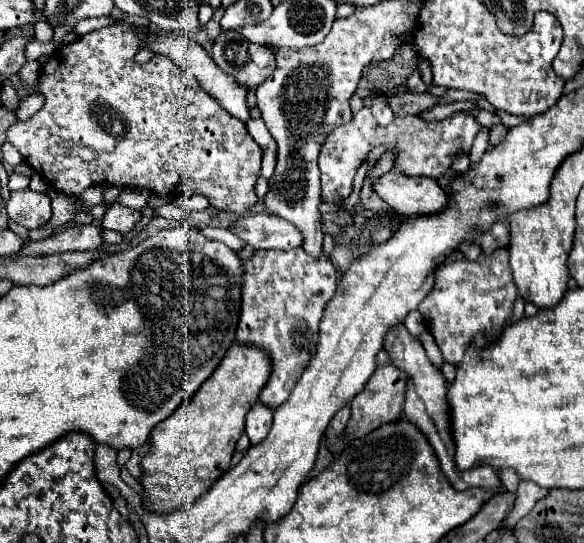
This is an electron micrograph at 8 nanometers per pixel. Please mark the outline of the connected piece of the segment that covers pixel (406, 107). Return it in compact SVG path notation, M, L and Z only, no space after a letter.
M402 92L390 98L390 106L396 116L406 116L406 114L420 114L432 106L440 106L442 98L432 96L428 92L414 94L414 92Z

